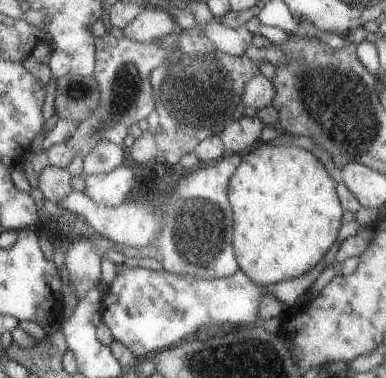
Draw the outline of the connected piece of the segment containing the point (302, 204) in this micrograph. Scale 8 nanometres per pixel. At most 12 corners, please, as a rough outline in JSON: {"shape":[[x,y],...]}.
{"shape":[[295,146],[240,155],[227,184],[239,272],[311,270],[343,210]]}

